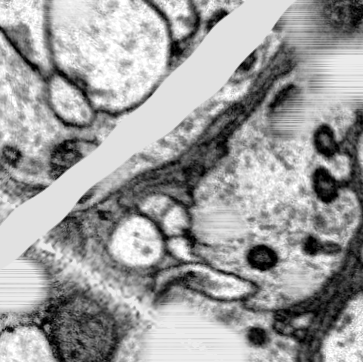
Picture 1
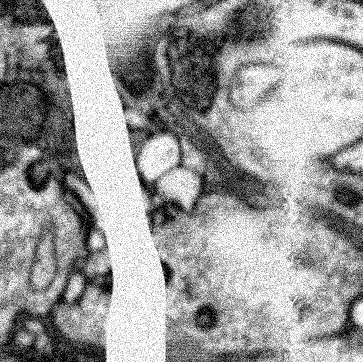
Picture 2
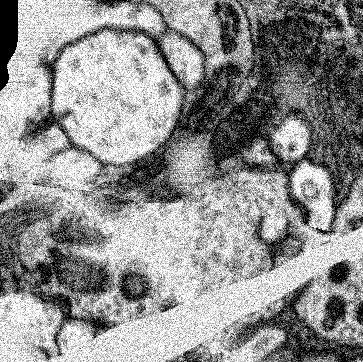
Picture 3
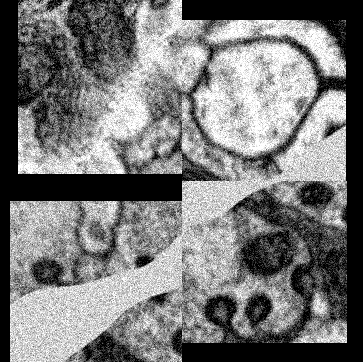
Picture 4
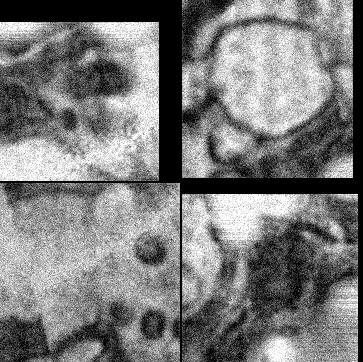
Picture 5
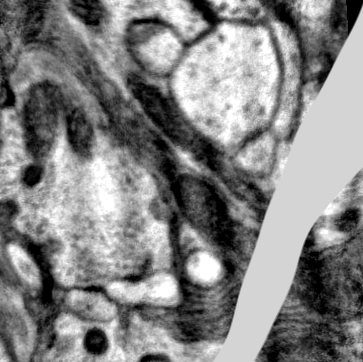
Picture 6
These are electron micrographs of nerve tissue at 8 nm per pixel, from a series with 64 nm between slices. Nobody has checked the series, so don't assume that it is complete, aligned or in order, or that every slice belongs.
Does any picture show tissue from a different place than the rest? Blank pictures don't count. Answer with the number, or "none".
none

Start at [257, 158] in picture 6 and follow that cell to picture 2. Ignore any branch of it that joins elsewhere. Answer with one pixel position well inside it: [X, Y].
[249, 86]

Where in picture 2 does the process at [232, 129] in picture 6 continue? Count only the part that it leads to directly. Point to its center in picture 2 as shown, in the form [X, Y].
[317, 98]

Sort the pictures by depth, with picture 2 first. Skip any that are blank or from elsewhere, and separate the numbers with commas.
2, 1, 4, 5, 3, 6

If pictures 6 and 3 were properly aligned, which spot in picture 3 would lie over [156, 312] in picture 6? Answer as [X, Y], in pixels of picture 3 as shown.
[345, 189]

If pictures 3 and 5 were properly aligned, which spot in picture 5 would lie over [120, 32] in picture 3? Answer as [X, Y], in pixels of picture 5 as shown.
[289, 24]

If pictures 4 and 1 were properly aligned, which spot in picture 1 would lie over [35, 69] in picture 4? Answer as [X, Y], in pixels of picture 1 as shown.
[82, 320]

